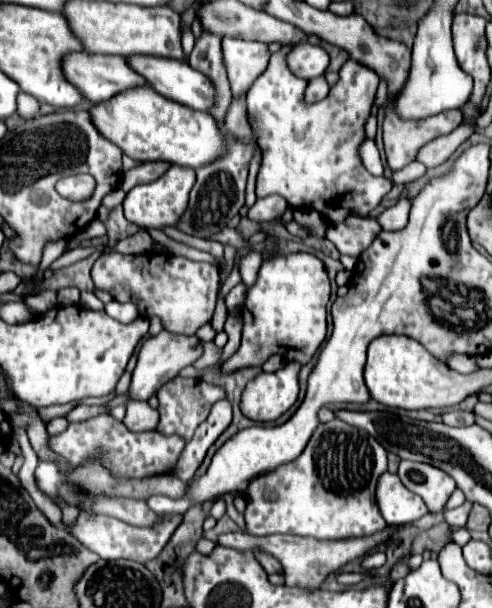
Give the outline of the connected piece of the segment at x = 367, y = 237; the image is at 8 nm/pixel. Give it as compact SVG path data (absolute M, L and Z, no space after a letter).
M349 216L339 224L327 224L325 238L335 244L341 255L358 258L362 252L360 248L367 248L367 244L371 244L379 232L381 224L377 218Z

